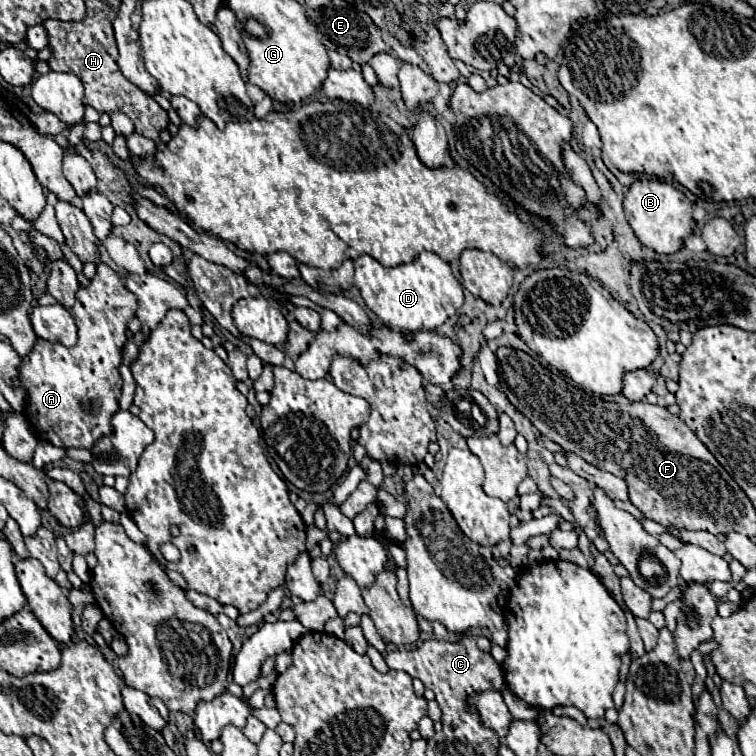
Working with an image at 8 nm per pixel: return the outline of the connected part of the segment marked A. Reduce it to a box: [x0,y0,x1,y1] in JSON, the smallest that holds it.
[19,264,137,450]

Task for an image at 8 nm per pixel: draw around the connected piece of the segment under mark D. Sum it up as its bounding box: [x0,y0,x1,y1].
[355,252,463,332]

